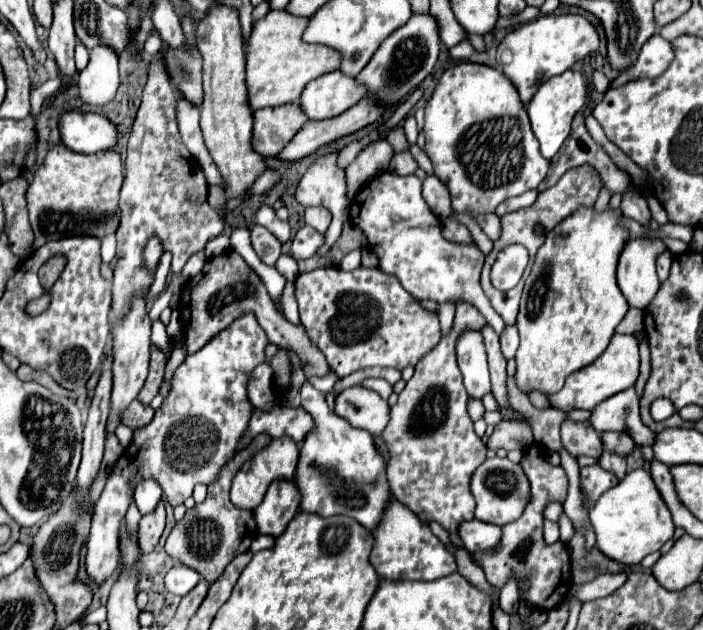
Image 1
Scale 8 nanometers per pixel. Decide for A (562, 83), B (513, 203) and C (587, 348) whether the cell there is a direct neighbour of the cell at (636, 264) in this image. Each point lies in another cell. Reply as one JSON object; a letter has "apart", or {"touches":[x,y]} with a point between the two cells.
{"A":"apart","B":"apart","C":{"touches":[616,274]}}

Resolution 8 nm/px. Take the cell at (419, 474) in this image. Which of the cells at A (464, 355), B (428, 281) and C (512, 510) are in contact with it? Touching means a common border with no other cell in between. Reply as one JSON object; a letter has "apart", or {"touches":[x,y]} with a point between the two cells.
{"A":{"touches":[455,349]},"B":{"touches":[475,307]},"C":{"touches":[469,488]}}

